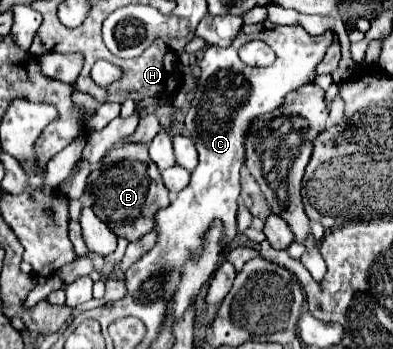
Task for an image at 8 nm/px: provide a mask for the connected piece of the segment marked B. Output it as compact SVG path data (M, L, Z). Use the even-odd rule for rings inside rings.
M119 143L115 145L101 163L89 175L89 193L93 193L93 211L109 225L117 237L137 241L155 227L155 213L169 205L167 189L161 181L159 169L147 155L145 145Z

